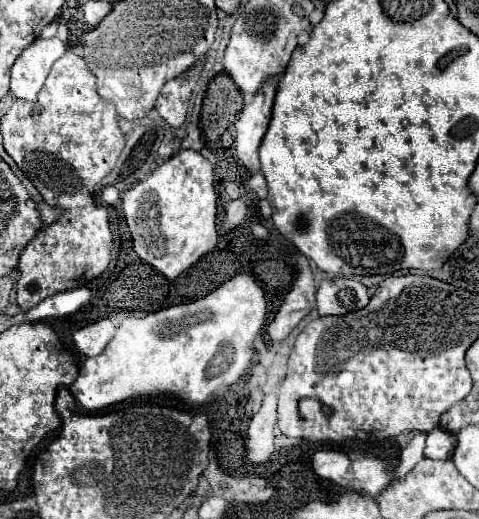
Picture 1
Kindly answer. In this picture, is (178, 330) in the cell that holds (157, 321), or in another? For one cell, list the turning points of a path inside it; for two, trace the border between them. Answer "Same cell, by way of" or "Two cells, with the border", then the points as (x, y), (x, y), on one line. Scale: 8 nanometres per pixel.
Same cell, by way of (168, 325)

